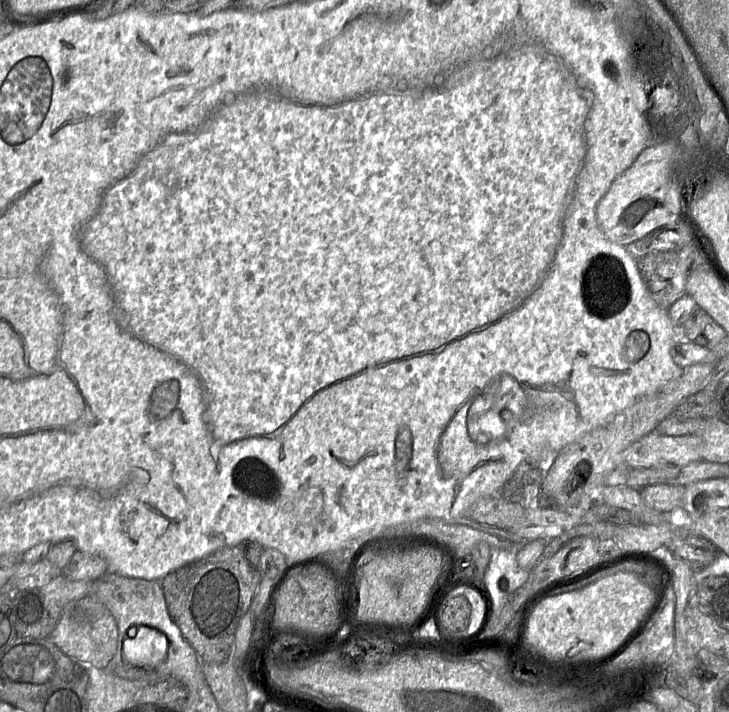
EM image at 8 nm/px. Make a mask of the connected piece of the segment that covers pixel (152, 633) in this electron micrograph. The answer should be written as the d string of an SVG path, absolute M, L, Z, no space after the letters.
M148 626L131 628L123 642L123 652L134 667L156 669L167 657L169 641L166 635Z

